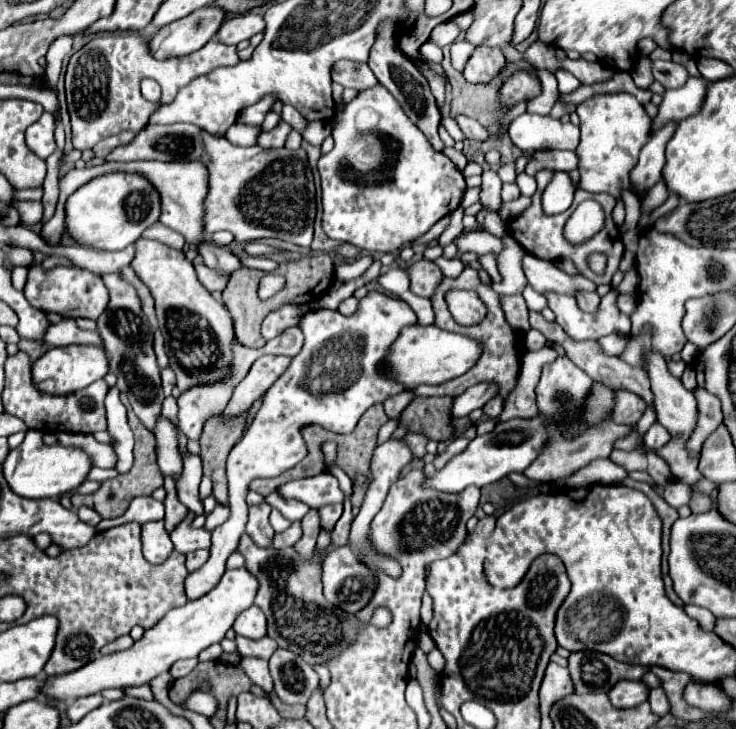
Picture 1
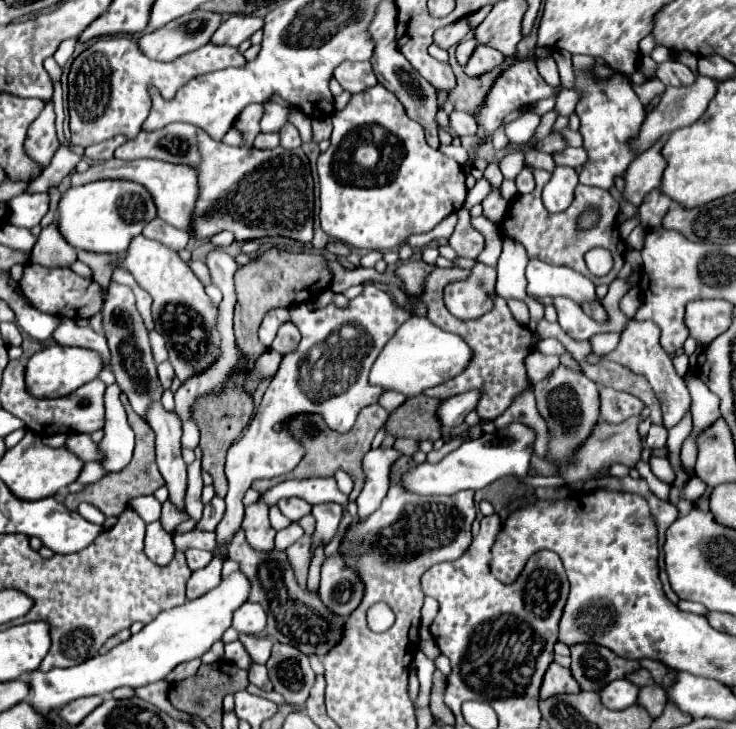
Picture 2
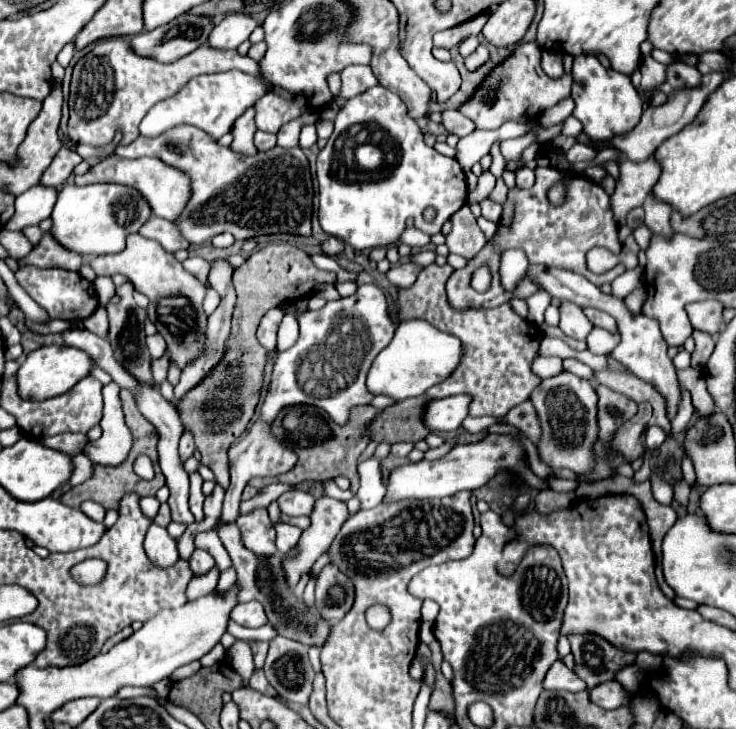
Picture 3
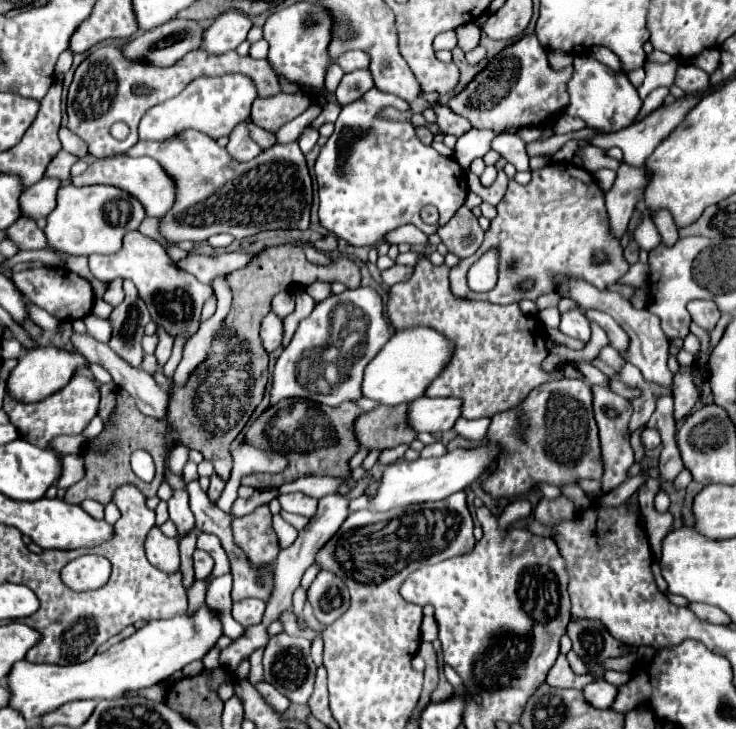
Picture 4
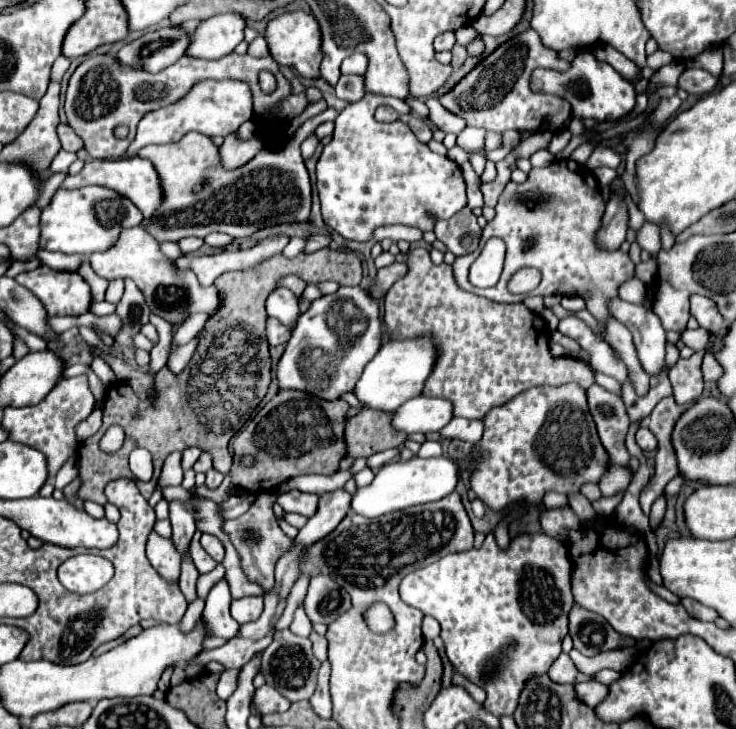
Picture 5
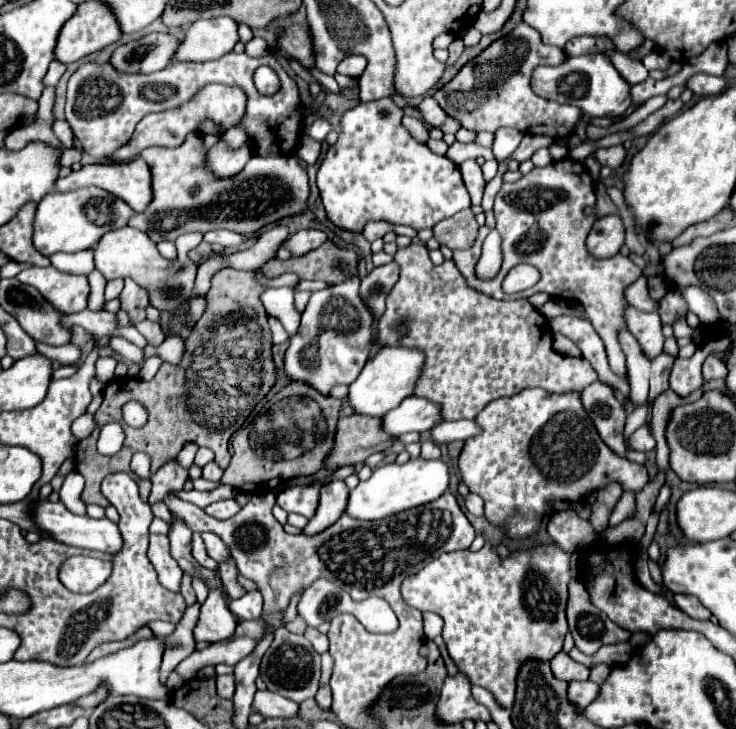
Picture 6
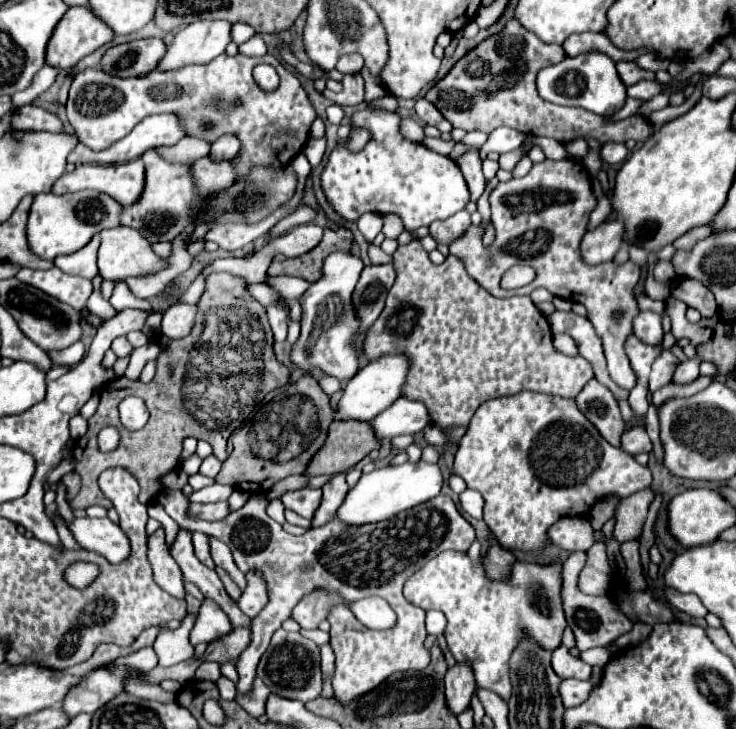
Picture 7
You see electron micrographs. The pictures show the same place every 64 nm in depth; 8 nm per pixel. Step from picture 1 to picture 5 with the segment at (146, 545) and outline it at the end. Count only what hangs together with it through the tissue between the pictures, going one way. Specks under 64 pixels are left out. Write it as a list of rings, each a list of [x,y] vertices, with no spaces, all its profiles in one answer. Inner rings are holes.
[[[156,532],[150,534],[148,546],[146,546],[146,556],[154,570],[168,582],[176,584],[180,578],[180,554],[176,552],[174,544],[170,538],[162,538]]]

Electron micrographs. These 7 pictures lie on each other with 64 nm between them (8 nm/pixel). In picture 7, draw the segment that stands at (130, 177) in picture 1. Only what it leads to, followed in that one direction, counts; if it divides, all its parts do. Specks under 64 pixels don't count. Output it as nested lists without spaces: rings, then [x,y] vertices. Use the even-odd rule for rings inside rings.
[[[82,190],[64,196],[56,196],[52,192],[36,194],[26,226],[28,246],[42,260],[54,260],[60,254],[72,254],[86,246],[94,232],[118,226],[118,214],[120,204],[96,190]]]

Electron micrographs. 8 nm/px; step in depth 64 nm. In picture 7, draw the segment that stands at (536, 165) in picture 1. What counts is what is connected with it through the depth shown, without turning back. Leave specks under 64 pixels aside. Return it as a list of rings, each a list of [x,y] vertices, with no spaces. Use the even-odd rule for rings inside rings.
[[[608,142],[602,146],[600,150],[602,158],[608,162],[608,164],[618,164],[618,162],[624,162],[626,156],[628,156],[628,148],[624,144],[614,144],[614,142]]]

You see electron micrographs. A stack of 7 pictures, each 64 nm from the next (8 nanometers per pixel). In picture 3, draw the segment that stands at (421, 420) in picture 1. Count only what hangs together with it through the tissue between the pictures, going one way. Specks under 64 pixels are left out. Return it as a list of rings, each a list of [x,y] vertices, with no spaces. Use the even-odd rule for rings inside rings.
[[[408,398],[404,402],[396,402],[384,408],[378,418],[374,418],[368,426],[370,440],[376,444],[398,444],[398,442],[418,442],[428,430],[420,422],[422,408],[428,398]]]

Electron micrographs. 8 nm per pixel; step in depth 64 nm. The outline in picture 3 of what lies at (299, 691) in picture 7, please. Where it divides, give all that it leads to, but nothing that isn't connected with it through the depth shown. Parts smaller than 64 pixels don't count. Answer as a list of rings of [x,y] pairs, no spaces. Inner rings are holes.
[[[284,636],[272,638],[264,662],[264,674],[284,700],[308,704],[314,680],[308,646]]]

